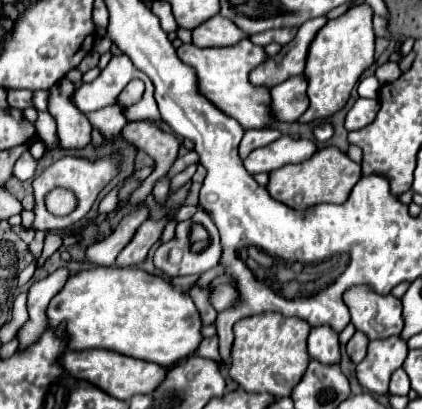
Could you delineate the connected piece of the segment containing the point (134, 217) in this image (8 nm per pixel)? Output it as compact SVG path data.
M138 208L138 210L132 210L122 222L120 226L116 226L116 230L104 238L102 242L96 242L92 244L88 250L86 250L86 260L92 264L92 266L114 266L114 260L118 256L118 252L132 240L134 232L138 230L138 226L148 218L148 212L146 208Z

